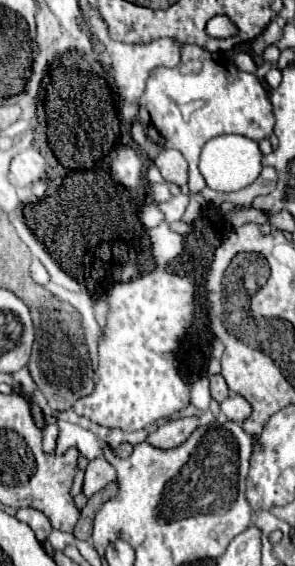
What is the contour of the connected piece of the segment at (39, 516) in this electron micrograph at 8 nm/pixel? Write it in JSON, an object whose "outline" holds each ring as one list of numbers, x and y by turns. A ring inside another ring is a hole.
{"outline":[[19,509,17,511,17,519,19,521,23,521,23,523,27,523,33,531,35,531,35,537,43,543,45,539,47,539,47,535,51,533,51,523,49,523,49,519,41,513,41,511,37,511,37,509]]}

